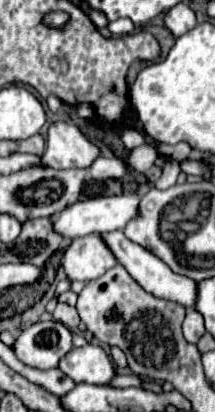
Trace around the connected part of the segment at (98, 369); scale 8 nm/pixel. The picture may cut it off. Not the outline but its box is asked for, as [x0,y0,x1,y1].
[60,344,116,386]

